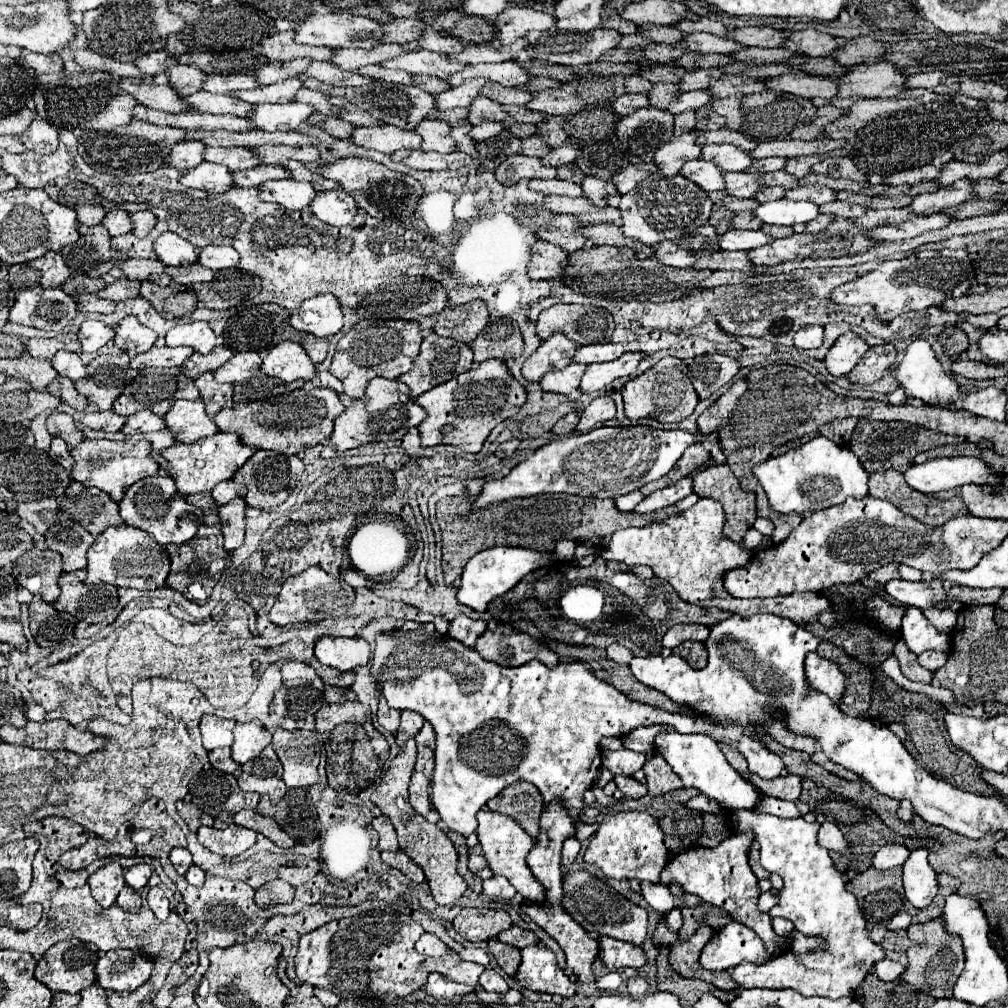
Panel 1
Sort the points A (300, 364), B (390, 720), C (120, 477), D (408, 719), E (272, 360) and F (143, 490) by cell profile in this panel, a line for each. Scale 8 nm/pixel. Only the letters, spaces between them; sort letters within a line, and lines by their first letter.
A E
B
C
D
F

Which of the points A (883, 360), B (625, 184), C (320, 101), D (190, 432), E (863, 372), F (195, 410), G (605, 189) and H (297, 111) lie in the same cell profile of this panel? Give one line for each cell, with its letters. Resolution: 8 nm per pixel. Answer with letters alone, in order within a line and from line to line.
A E
B
C
D F
G
H

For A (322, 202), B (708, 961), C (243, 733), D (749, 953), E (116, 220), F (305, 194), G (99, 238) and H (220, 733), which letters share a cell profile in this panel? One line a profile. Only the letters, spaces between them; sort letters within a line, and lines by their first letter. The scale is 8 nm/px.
A
B D
C
E
F
G
H

